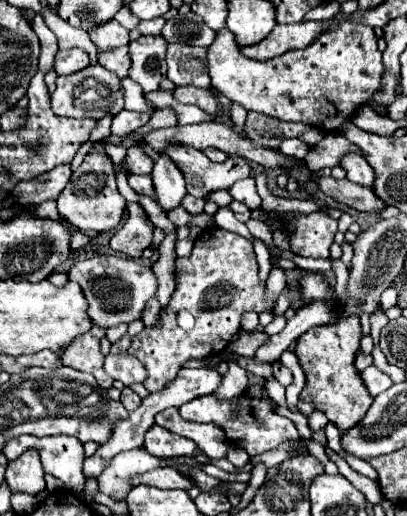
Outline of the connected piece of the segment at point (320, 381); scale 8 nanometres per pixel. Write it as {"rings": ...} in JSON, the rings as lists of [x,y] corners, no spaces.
{"rings":[[[352,315],[336,325],[312,327],[312,331],[306,331],[298,339],[294,349],[300,367],[306,375],[306,387],[302,389],[300,399],[312,403],[316,411],[326,413],[328,421],[338,427],[340,435],[344,435],[344,431],[350,431],[356,423],[360,423],[360,419],[364,419],[368,407],[374,401],[374,397],[364,387],[364,381],[360,379],[360,371],[354,367],[356,353],[360,351],[360,337],[360,319]]]}

